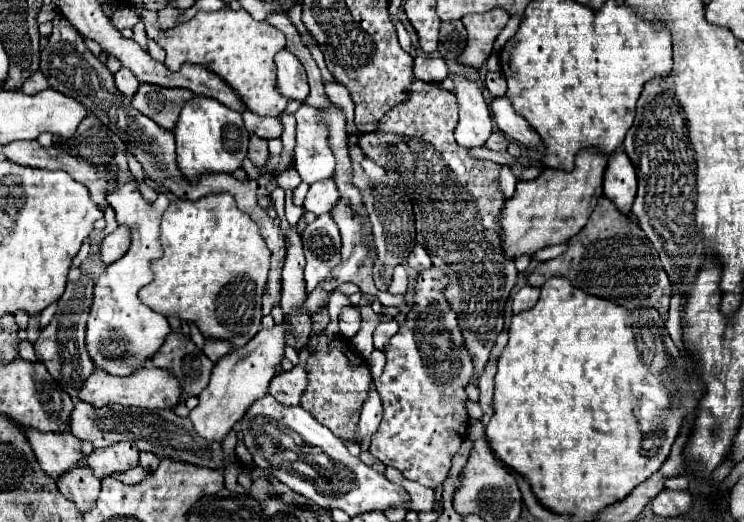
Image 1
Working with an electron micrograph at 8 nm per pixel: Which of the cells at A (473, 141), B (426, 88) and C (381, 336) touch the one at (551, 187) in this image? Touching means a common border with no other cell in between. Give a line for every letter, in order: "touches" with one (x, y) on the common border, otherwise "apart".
A: apart
B: touches (500, 234)
C: apart

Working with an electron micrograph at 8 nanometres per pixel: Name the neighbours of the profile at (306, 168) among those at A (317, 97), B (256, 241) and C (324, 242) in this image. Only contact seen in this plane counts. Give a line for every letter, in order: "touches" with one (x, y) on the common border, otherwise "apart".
A: touches (311, 105)
B: apart
C: apart

